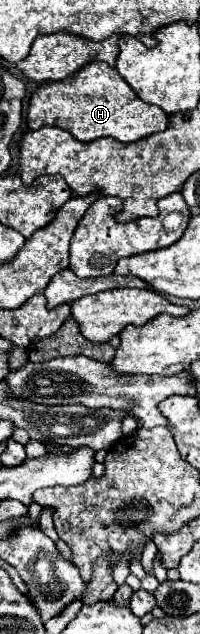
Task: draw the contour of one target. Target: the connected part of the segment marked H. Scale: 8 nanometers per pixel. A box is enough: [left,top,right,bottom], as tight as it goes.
[26,62,168,142]

